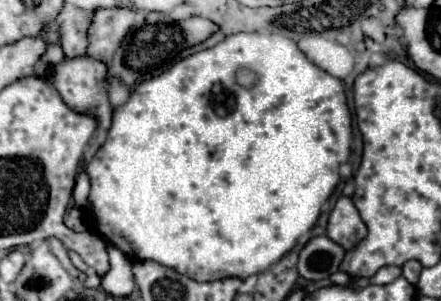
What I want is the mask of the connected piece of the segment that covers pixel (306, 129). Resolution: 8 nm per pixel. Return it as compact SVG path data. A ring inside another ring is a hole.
M260 33L230 35L216 47L194 53L178 61L162 75L138 83L132 89L128 103L124 103L114 111L114 127L110 127L106 143L100 147L100 151L86 167L92 183L90 203L94 207L92 213L96 219L96 231L104 237L106 243L118 247L128 259L158 261L164 267L170 267L194 281L216 281L226 277L246 279L276 263L284 253L288 253L296 245L300 235L312 229L312 225L320 215L322 203L330 197L330 193L340 181L338 169L350 157L350 143L352 143L352 119L346 105L344 85L340 79L330 77L330 73L310 63L308 57L298 49L296 41L290 41L288 37L260 35ZM238 67L248 67L254 73L258 73L258 83L254 85L254 89L244 89L236 85L234 73L238 71Z

